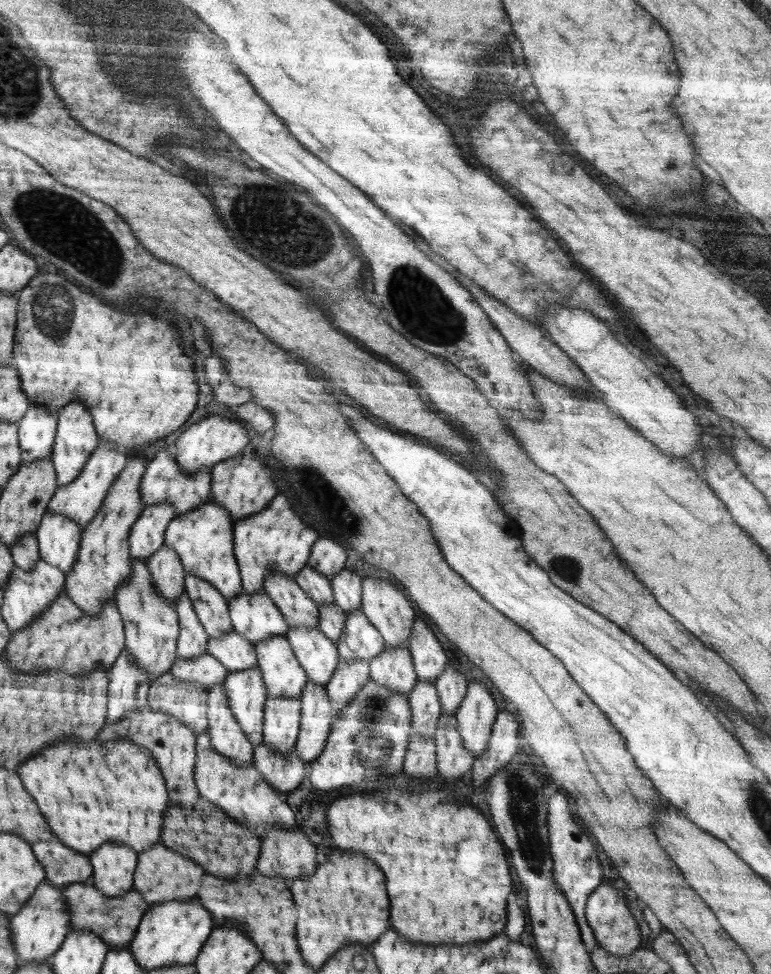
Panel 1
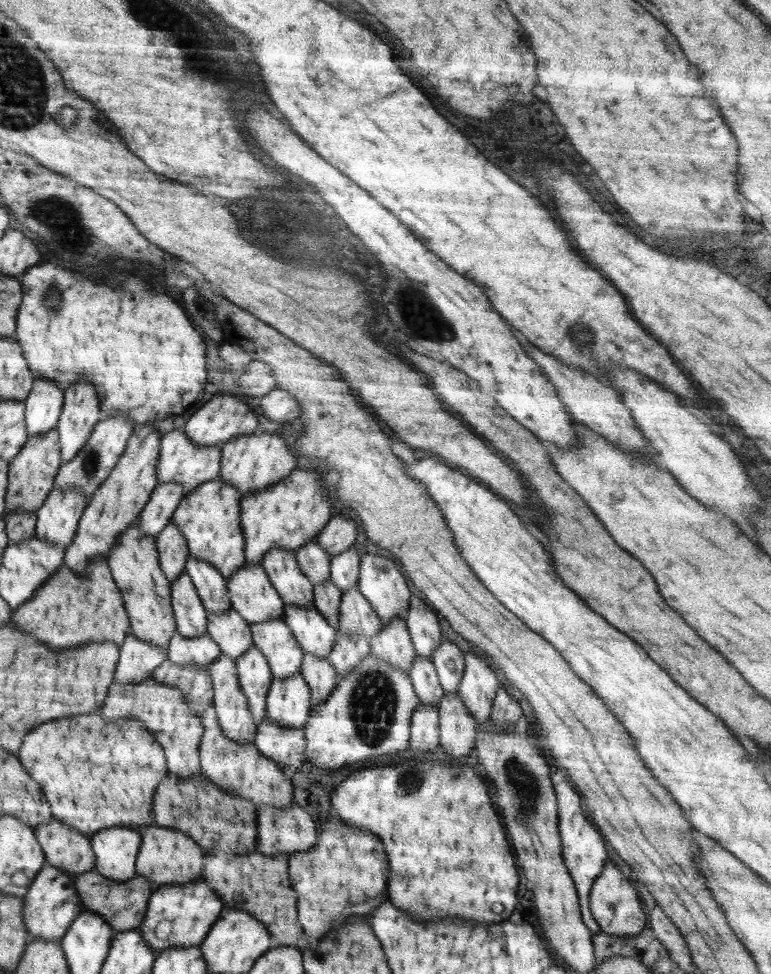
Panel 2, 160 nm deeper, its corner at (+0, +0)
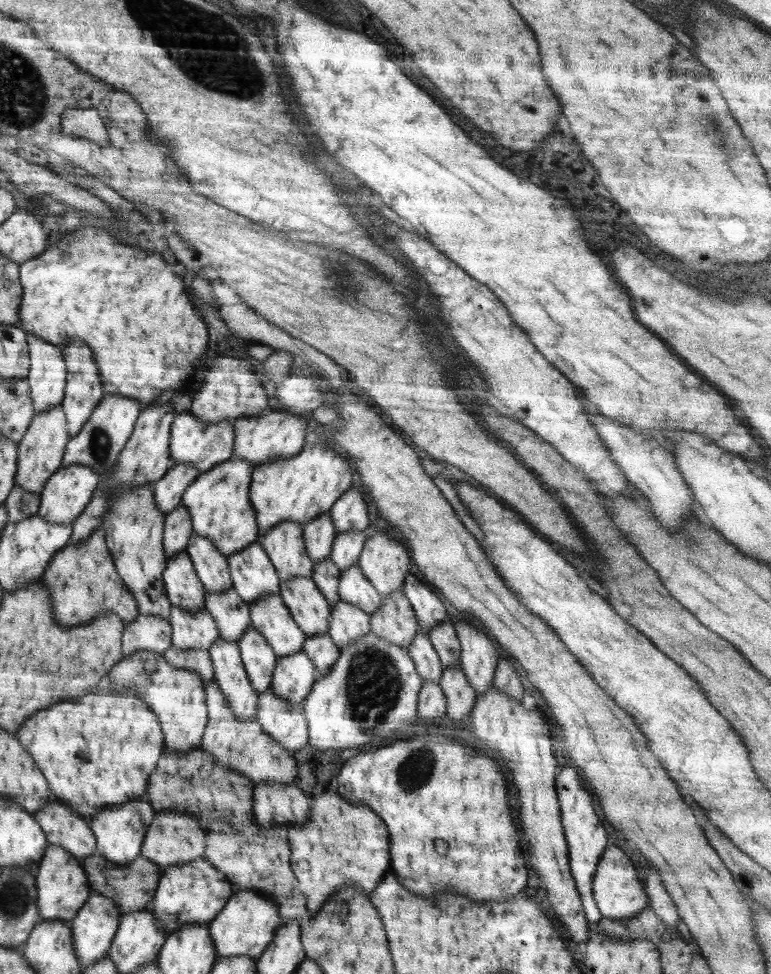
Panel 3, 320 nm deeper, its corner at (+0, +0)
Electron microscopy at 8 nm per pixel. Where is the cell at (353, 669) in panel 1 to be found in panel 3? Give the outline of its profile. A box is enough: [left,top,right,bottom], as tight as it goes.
[328,600,371,648]

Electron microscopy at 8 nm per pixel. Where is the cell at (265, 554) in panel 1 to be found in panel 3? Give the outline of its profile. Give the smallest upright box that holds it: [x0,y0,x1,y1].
[250,443,352,536]

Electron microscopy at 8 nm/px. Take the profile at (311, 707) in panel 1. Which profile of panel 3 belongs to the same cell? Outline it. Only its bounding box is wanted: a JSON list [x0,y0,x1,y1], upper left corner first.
[302,631,340,677]

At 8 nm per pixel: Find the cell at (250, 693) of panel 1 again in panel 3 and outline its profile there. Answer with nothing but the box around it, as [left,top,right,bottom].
[238,626,276,693]

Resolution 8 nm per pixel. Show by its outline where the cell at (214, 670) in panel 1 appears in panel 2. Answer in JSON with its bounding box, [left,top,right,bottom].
[166,631,222,668]

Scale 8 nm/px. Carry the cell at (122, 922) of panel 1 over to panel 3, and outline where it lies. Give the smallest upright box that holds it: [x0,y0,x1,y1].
[82,854,161,914]

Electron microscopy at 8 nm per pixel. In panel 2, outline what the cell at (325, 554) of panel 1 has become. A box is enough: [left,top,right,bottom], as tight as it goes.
[316,512,356,558]

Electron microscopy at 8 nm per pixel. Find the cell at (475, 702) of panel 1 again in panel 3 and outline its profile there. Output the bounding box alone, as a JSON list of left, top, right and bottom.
[453,620,499,696]

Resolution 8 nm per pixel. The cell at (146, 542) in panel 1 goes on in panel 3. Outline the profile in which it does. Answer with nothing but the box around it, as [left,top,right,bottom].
[153,464,199,516]

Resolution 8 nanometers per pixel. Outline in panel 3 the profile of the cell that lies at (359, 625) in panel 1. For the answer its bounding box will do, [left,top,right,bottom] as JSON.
[338,563,382,615]

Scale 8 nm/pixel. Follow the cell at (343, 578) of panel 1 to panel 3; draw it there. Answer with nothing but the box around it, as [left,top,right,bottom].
[330,532,366,571]

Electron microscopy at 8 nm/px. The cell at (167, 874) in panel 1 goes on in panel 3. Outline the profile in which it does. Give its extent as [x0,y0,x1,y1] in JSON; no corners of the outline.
[142,812,206,868]

